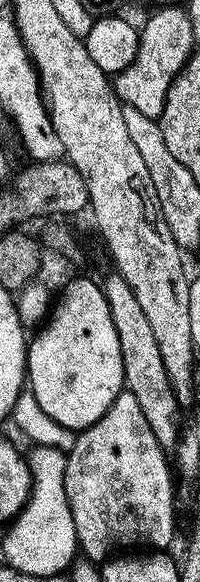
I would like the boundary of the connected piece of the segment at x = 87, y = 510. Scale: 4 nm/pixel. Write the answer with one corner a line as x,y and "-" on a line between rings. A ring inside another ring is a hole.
126,391
113,399
97,423
74,438
66,454
65,495
77,531
78,552
86,560
103,563
116,551
134,550
134,545
167,551
176,540
173,469
168,454
163,453
165,447
153,435
137,398

